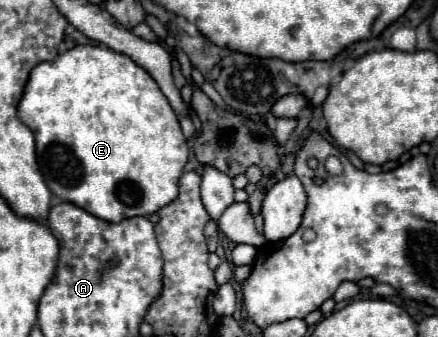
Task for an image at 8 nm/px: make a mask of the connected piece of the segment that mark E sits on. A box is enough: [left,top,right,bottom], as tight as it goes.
[18,46,188,222]

